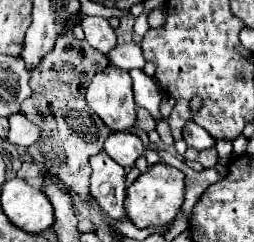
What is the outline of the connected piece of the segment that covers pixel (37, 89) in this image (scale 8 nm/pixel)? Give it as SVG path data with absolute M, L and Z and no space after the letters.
M71 33L55 41L53 51L49 51L37 67L31 69L29 85L33 89L31 97L21 103L21 115L41 129L41 137L27 147L33 161L43 163L47 177L57 177L59 185L75 193L83 203L91 203L89 193L89 159L103 151L103 141L109 137L109 129L101 125L101 119L89 109L85 101L87 85L93 75L109 65L107 57L93 49L85 39L77 41Z

